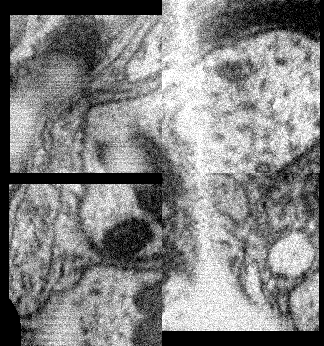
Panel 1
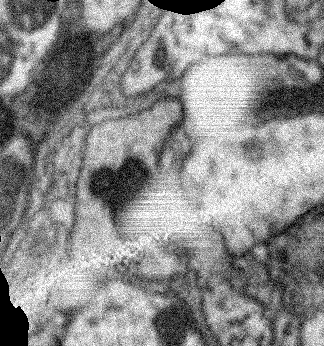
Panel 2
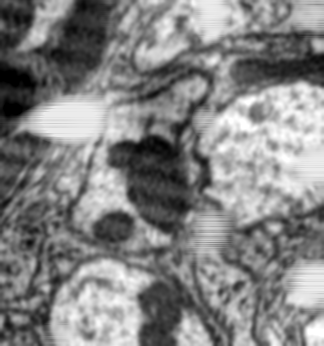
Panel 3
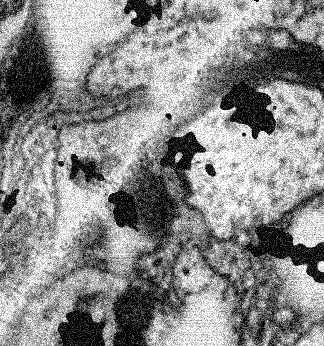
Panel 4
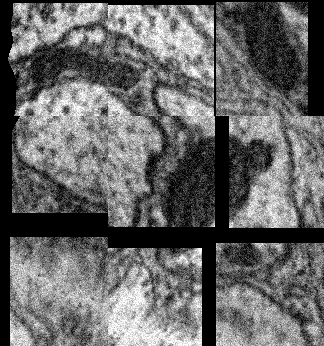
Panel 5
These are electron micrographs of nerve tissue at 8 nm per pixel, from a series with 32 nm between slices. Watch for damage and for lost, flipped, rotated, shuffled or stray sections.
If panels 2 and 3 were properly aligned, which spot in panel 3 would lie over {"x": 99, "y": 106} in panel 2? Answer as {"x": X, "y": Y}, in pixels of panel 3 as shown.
{"x": 113, "y": 83}

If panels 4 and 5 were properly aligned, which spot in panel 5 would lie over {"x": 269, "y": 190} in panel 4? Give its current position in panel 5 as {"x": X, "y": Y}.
{"x": 81, "y": 164}

